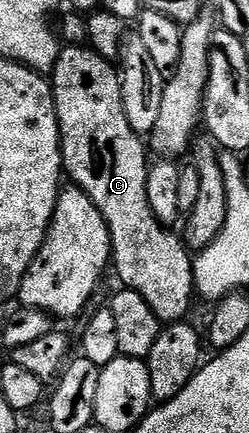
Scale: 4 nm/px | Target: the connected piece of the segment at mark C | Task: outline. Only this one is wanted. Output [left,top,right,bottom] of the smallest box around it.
[51,45,195,324]

